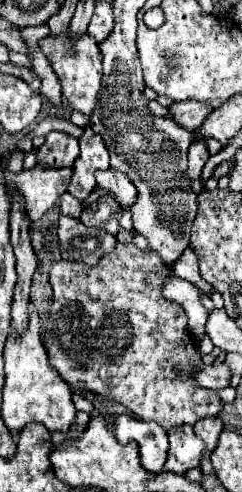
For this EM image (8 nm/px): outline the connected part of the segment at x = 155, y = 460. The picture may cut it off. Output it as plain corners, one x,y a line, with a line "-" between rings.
117,416
113,430
121,444
131,441
139,444
139,454
141,454
139,460
147,472
153,472
153,474
165,472
163,464
167,458
169,440
167,440
167,432
159,424
143,422
131,416

